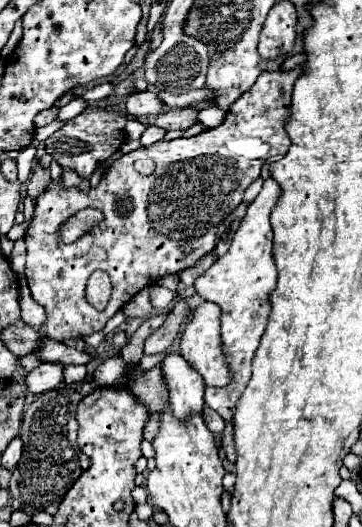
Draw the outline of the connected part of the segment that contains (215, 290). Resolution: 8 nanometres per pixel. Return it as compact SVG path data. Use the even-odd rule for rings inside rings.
M267 178L263 182L261 194L247 208L247 214L241 220L239 230L233 236L227 254L217 258L211 264L211 268L205 270L195 280L197 294L203 300L215 302L221 308L221 346L223 346L225 362L231 372L231 382L226 387L206 387L205 404L217 410L225 422L231 422L237 400L241 398L241 392L245 390L251 378L251 360L259 346L259 338L265 332L267 316L271 312L271 306L267 304L267 294L271 294L271 290L277 284L277 268L271 256L273 230L269 224L269 214L277 204L279 196L281 196L281 188L273 178Z

